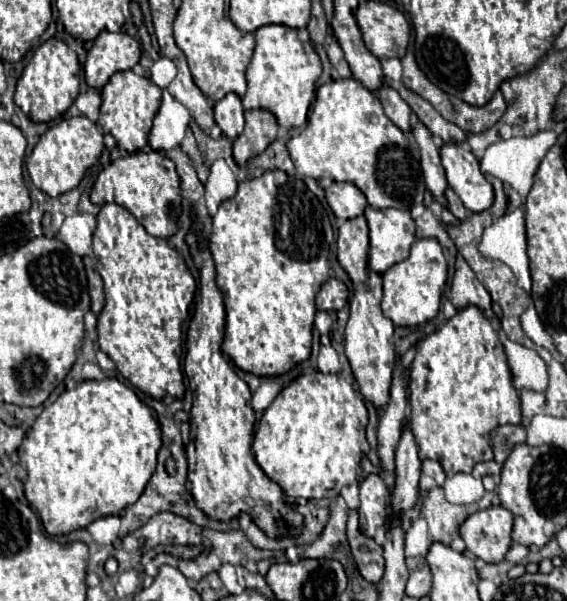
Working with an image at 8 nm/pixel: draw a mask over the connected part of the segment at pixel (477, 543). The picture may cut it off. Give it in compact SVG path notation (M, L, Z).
M490 507L470 515L460 527L466 549L484 563L504 561L512 543L512 513L504 507Z

